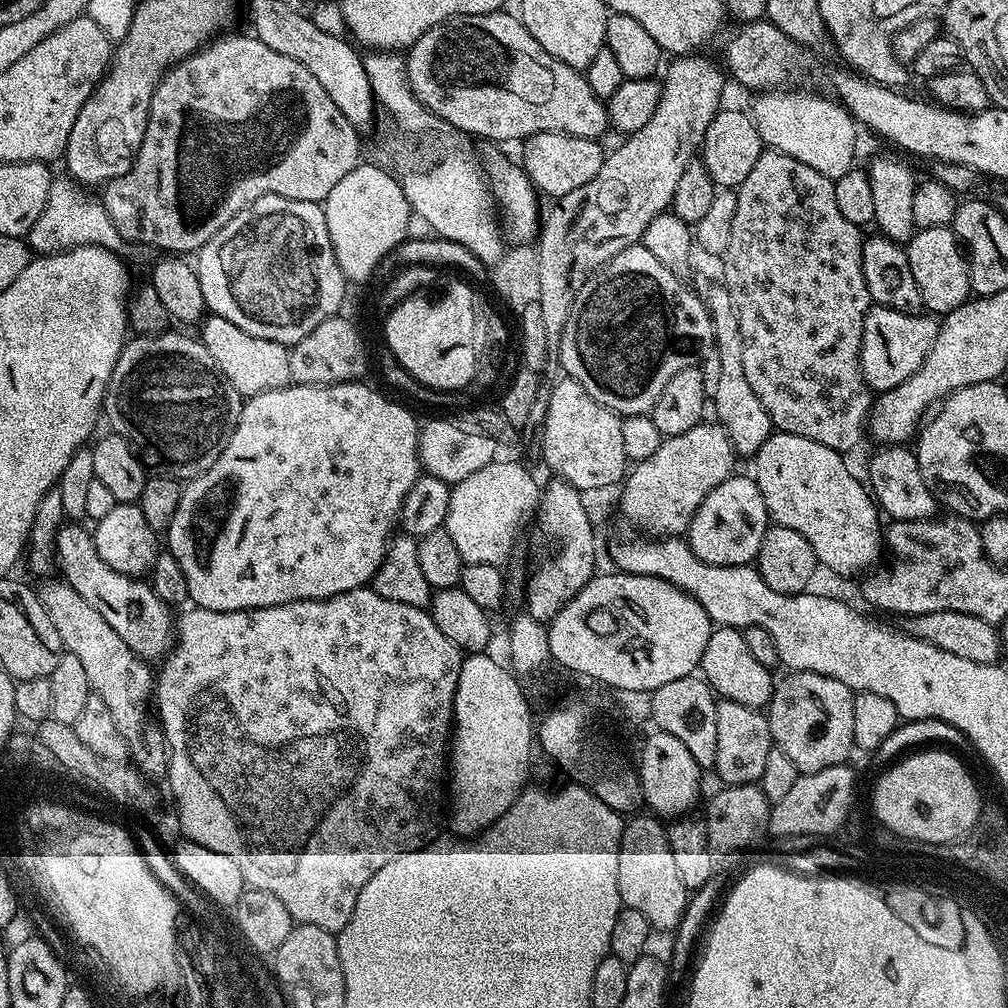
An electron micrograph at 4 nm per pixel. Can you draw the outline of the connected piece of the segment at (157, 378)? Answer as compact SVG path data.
M165 330L156 336L136 334L125 343L104 392L102 416L105 421L108 419L112 427L109 429L134 450L149 473L187 482L218 462L218 454L222 454L230 434L234 434L238 426L242 397L218 370L214 358L210 358L210 350L206 350L199 338L172 331Z

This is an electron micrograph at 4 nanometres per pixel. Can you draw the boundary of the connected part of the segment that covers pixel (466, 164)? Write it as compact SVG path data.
M372 50L364 56L366 78L370 78L372 97L386 115L392 119L392 133L384 140L384 149L378 157L379 163L387 168L408 199L413 213L423 216L429 222L431 231L437 237L461 243L484 265L493 266L501 260L506 251L506 240L502 235L502 225L498 219L496 201L493 200L488 181L478 163L478 152L472 149L473 141L465 133L459 132L450 122L438 118L412 93L405 71L406 60L396 50Z

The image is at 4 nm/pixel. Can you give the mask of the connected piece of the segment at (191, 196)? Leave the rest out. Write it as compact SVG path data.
M220 34L208 41L198 52L180 60L177 64L172 65L163 76L160 77L160 84L154 90L154 98L150 102L148 111L148 125L146 134L142 138L142 146L136 155L134 166L126 170L118 178L108 181L103 185L102 203L110 220L114 222L118 233L124 240L133 243L148 243L154 246L164 254L192 254L195 253L207 240L214 238L226 222L230 222L237 216L241 210L248 204L253 204L258 198L263 196L281 196L290 198L298 202L314 202L320 204L354 170L362 163L360 156L360 136L361 133L355 126L348 121L346 114L334 106L330 99L330 94L318 83L318 78L302 66L294 58L286 54L278 54L278 50L270 50L266 42L262 42L254 34L248 36L228 36L229 34Z

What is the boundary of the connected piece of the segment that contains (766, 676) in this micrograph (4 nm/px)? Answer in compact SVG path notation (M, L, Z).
M713 627L710 642L706 642L706 650L700 659L699 671L717 697L742 702L742 706L759 709L763 709L772 700L773 673L766 666L762 666L762 662L757 662L751 656L741 629Z

